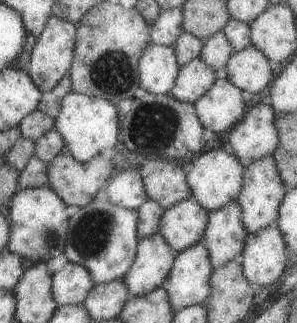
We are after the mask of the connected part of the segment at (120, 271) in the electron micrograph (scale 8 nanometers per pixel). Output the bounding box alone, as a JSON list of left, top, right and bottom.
[63,199,139,285]

